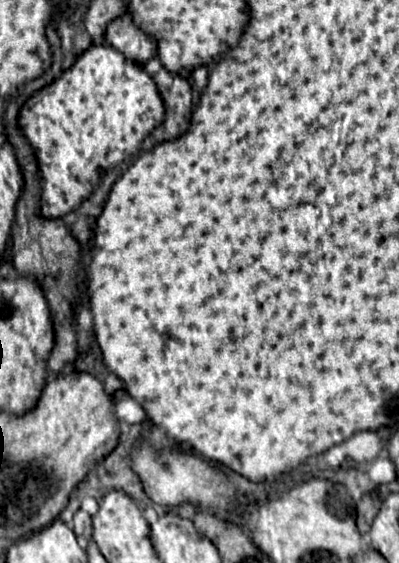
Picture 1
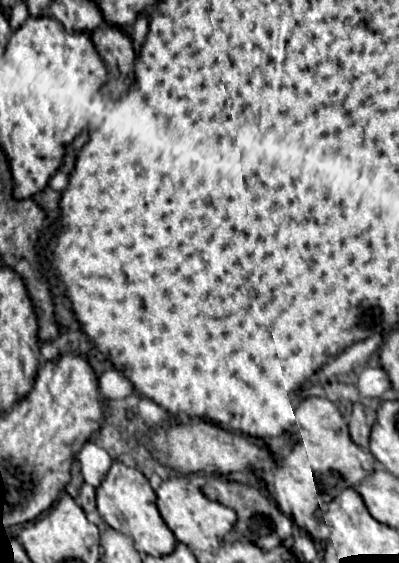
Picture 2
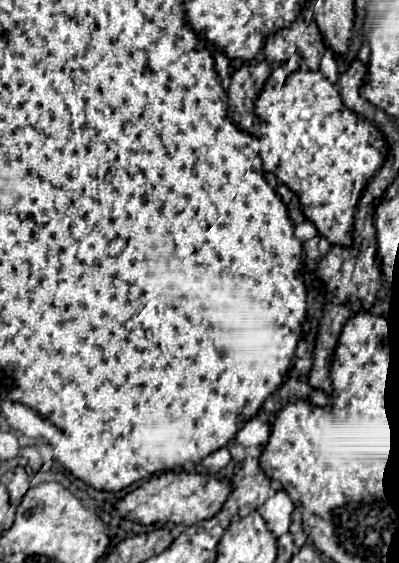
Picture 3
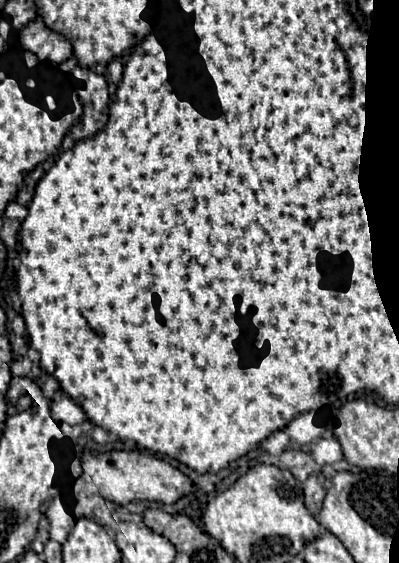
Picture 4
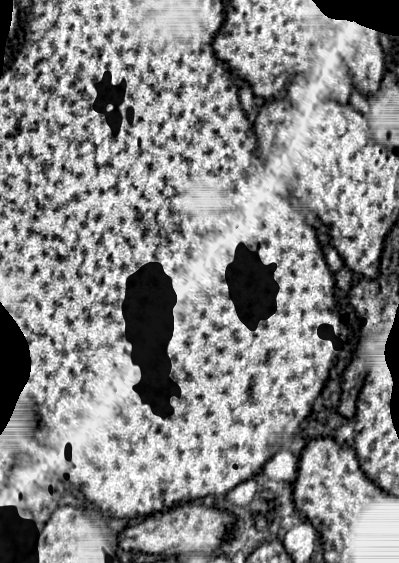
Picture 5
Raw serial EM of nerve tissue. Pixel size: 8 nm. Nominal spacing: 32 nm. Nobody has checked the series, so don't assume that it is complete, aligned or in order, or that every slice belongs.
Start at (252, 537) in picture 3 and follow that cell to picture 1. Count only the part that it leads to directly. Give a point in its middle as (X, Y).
(120, 530)

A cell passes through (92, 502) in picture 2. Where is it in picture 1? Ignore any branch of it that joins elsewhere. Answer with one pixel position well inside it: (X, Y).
(83, 523)

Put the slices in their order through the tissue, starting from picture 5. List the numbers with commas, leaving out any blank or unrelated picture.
5, 2, 3, 4, 1

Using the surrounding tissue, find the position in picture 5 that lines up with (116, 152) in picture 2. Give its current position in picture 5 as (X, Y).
(275, 232)

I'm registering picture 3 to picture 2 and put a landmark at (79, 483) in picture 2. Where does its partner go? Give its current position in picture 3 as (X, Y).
(293, 532)

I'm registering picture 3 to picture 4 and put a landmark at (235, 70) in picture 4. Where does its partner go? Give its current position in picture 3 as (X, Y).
(101, 65)

